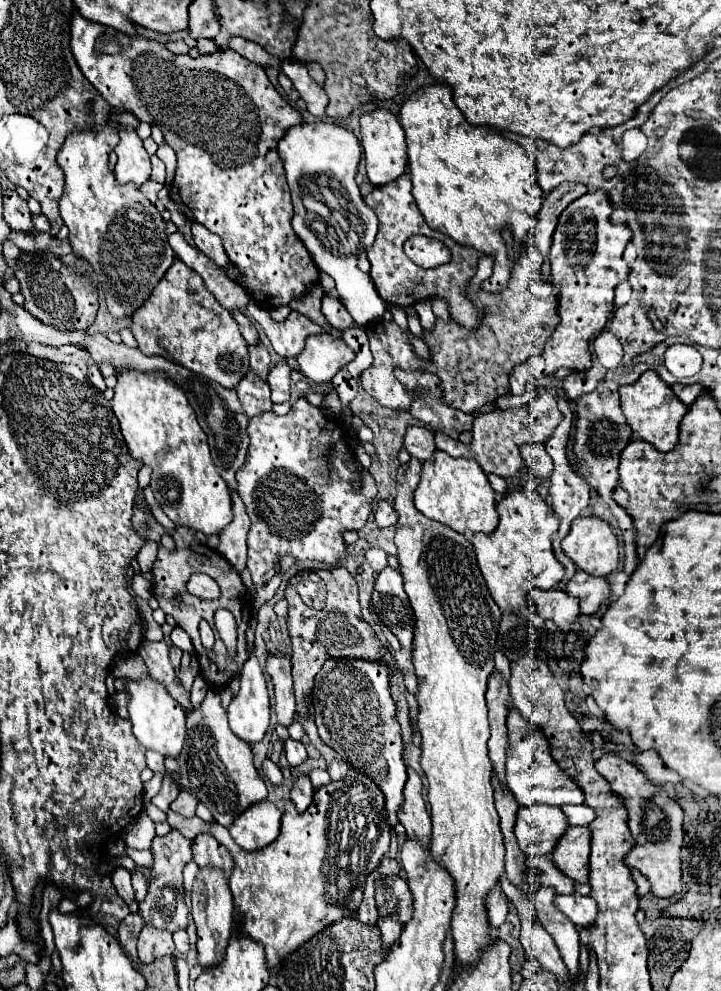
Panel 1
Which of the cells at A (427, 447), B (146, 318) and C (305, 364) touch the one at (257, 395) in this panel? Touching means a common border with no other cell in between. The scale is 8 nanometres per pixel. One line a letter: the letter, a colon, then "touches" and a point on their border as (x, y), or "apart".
A: apart
B: touches (241, 379)
C: apart

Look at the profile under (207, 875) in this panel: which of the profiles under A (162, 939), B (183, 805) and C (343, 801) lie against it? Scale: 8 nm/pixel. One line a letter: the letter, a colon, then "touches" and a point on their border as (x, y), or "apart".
A: apart
B: apart
C: touches (232, 901)

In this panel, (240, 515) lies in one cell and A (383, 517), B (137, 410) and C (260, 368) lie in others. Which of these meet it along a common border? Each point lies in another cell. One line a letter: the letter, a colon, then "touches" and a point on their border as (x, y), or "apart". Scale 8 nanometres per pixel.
A: apart
B: touches (232, 514)
C: apart

